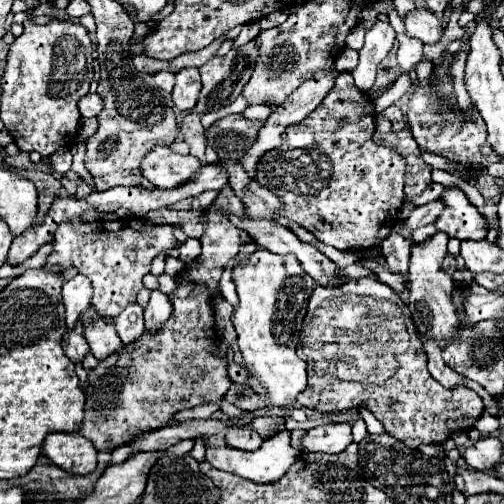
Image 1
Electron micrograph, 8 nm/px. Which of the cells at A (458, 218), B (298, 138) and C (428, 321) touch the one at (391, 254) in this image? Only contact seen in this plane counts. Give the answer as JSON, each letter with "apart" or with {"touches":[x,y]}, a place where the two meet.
{"A":"apart","B":{"touches":[385,238]},"C":{"touches":[408,265]}}

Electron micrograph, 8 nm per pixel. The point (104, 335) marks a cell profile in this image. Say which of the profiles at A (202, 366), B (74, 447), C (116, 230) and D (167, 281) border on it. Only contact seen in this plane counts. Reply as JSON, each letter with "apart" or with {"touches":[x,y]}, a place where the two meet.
{"A":{"touches":[111,353]},"B":"apart","C":{"touches":[105,318]},"D":"apart"}

